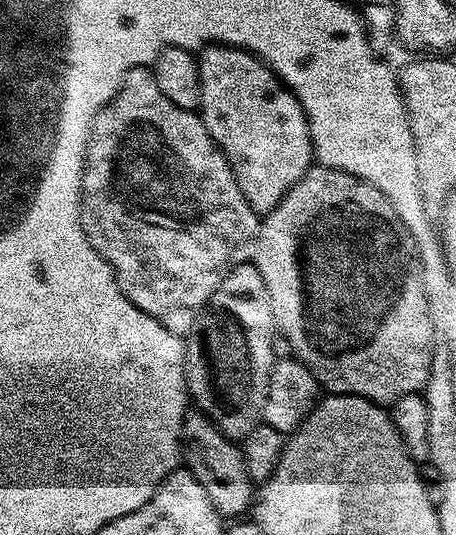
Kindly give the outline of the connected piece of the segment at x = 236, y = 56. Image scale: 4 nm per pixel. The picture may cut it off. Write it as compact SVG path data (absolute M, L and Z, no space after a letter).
M211 44L197 55L197 60L202 93L202 123L208 128L214 143L224 152L244 200L248 200L255 214L265 216L269 210L276 208L276 204L280 204L282 197L294 187L296 180L305 176L315 161L314 141L304 108L294 93L278 81L273 70L261 58L246 50Z

